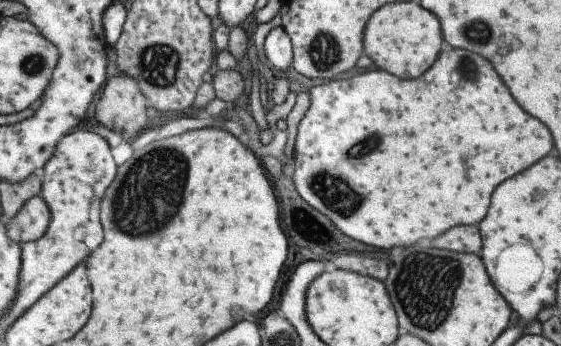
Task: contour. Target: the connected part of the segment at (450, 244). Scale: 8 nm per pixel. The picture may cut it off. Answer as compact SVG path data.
M478 225L453 226L440 236L428 241L428 244L440 250L479 255L482 239L477 231Z

